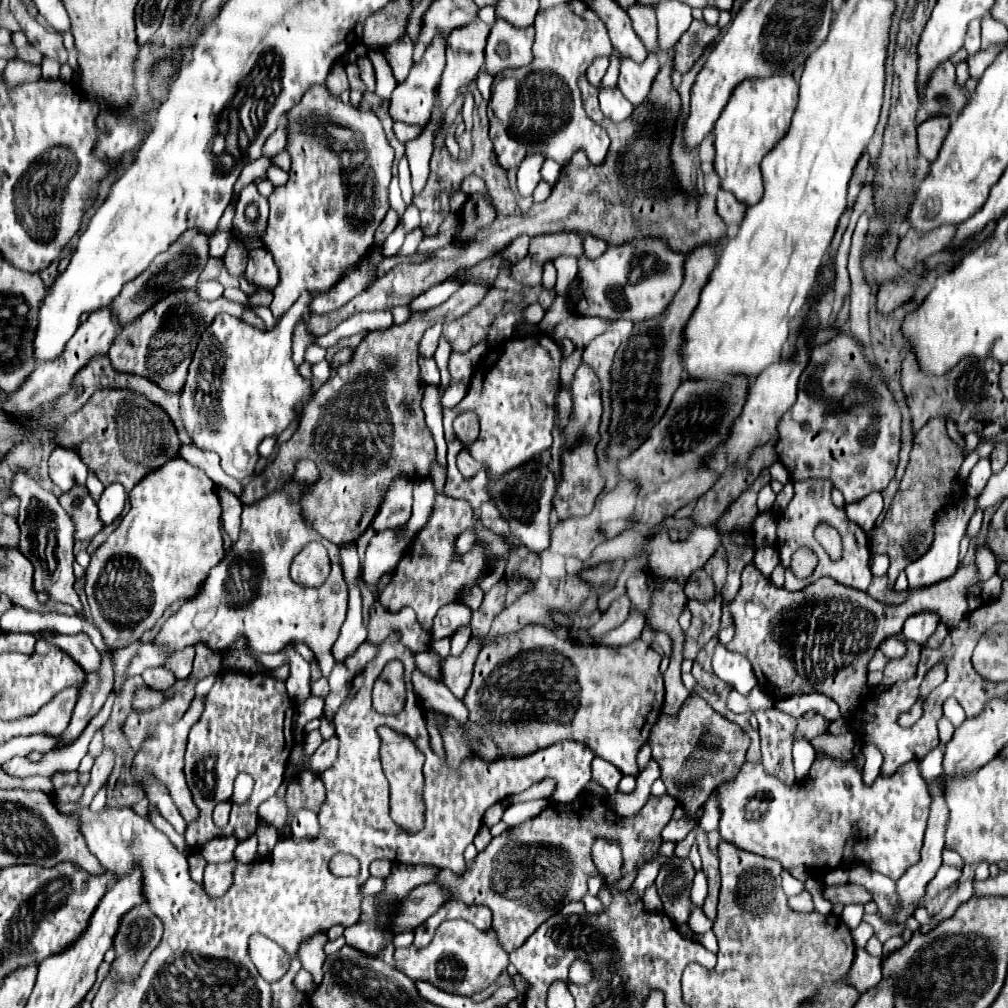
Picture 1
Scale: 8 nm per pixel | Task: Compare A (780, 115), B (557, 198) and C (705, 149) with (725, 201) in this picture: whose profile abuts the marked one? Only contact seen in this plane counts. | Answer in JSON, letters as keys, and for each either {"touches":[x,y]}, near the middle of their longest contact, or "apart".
{"A":{"touches":[735,196]},"B":{"touches":[720,215]},"C":"apart"}

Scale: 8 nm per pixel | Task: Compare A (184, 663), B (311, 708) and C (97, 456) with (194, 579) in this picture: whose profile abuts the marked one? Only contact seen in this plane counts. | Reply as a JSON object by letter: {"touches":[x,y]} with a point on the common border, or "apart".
{"A":"apart","B":"apart","C":{"touches":[152,470]}}

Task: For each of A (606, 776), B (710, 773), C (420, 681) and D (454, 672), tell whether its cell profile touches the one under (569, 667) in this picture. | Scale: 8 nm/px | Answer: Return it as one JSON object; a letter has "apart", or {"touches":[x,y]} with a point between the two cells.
{"A":{"touches":[611,763]},"B":{"touches":[653,727]},"C":{"touches":[466,709]},"D":{"touches":[472,672]}}

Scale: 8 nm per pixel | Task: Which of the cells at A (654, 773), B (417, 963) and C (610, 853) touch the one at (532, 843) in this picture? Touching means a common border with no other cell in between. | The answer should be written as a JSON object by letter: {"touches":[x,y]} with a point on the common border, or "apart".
{"A":{"touches":[624,815]},"B":{"touches":[499,943]},"C":{"touches":[608,841]}}

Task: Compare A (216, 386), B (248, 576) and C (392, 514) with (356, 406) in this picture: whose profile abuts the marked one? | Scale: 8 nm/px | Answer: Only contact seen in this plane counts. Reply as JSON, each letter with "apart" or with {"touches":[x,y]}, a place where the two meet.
{"A":{"touches":[306,404]},"B":{"touches":[293,472]},"C":{"touches":[386,490]}}

